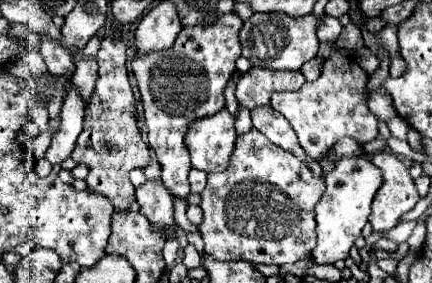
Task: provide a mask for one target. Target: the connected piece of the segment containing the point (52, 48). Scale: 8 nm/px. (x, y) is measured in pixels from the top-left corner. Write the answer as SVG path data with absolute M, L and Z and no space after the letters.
M40 36L40 44L42 44L40 54L42 54L48 70L50 70L54 76L72 76L72 72L74 72L72 56L66 54L64 48L58 46L56 42L52 42L50 38Z

